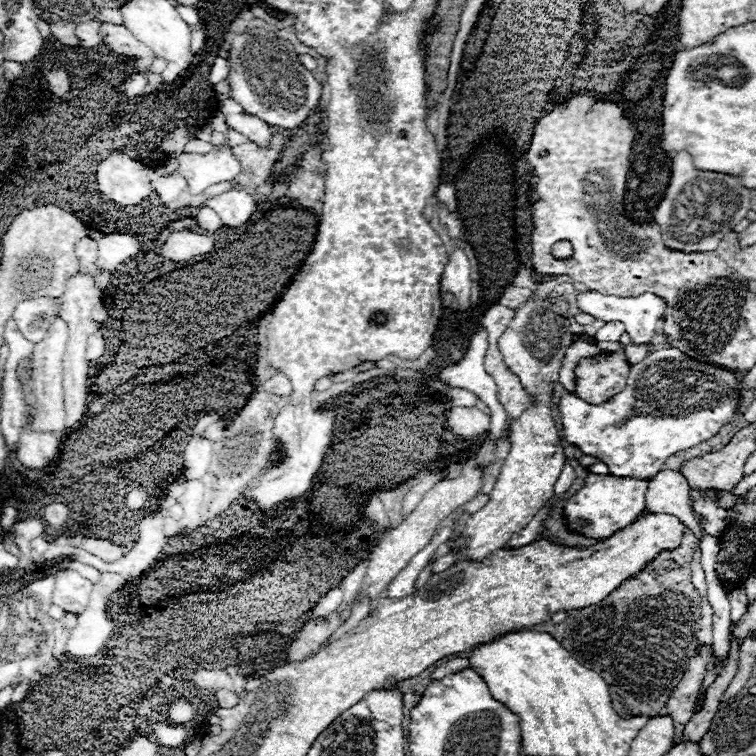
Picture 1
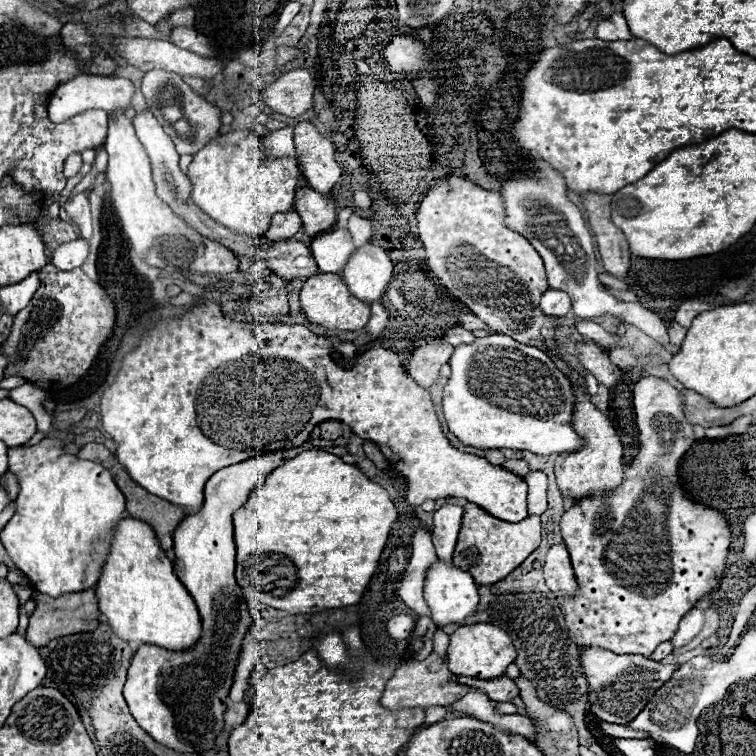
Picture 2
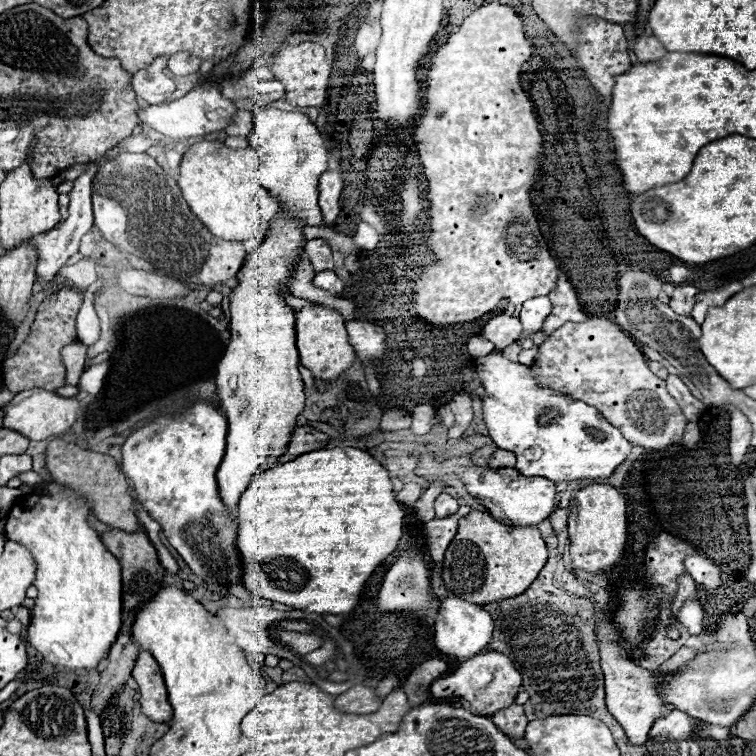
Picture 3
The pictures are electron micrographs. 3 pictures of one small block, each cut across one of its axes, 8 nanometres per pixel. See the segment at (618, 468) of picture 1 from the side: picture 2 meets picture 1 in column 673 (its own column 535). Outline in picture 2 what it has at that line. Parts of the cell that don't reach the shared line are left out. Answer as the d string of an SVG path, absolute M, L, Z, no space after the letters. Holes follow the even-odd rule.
M490 334L488 338L478 338L474 344L460 344L450 358L450 366L452 376L444 388L442 406L450 432L466 446L482 450L528 450L538 456L572 454L584 446L584 440L572 428L572 414L576 408L574 386L542 350L520 344L506 334Z

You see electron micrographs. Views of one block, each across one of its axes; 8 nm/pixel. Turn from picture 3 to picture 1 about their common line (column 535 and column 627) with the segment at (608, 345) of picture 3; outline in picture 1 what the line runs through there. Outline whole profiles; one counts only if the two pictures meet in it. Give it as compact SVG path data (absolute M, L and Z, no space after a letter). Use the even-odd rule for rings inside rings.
M614 352L604 358L582 360L576 366L576 396L588 404L600 404L612 398L626 386L630 364L624 352Z

